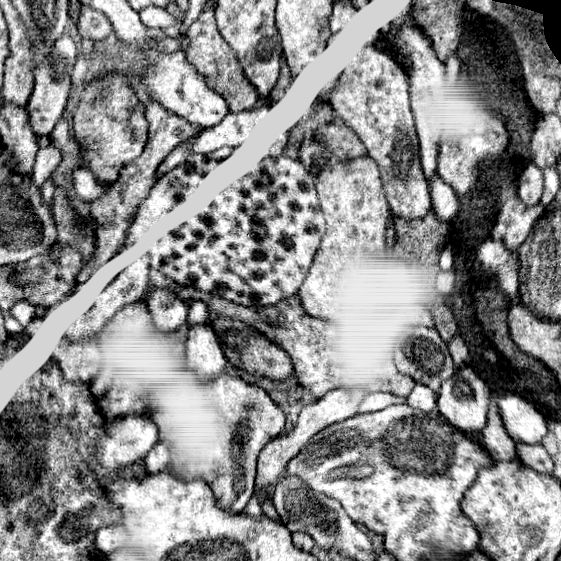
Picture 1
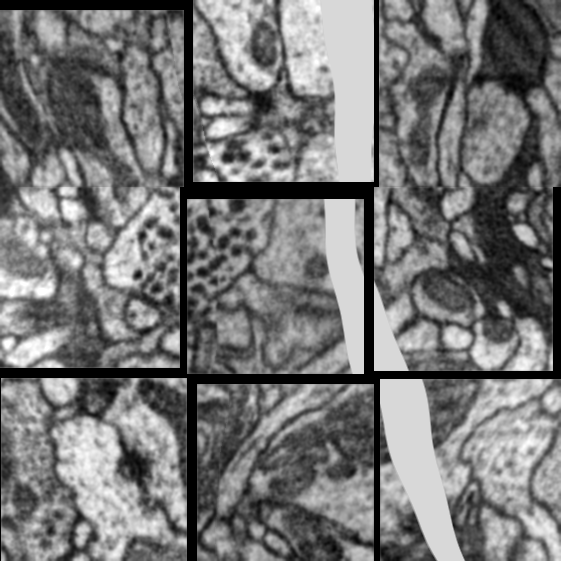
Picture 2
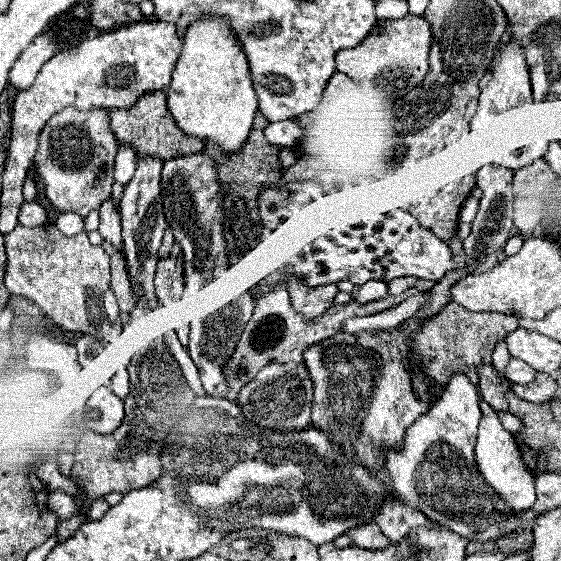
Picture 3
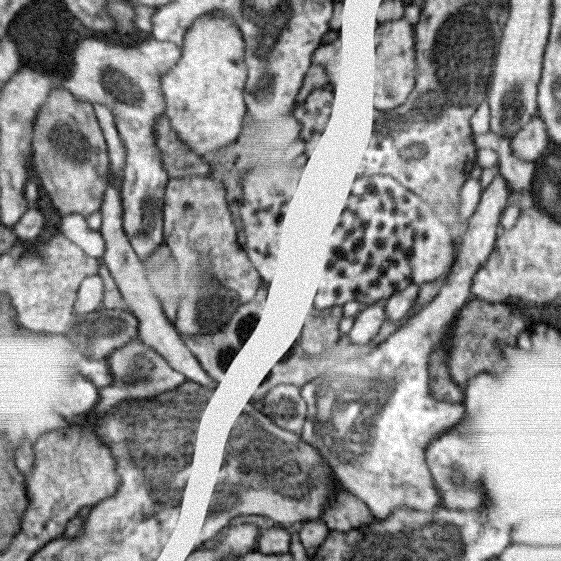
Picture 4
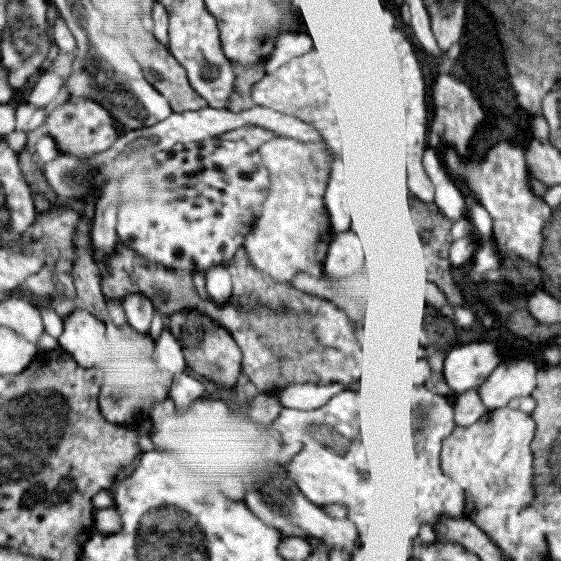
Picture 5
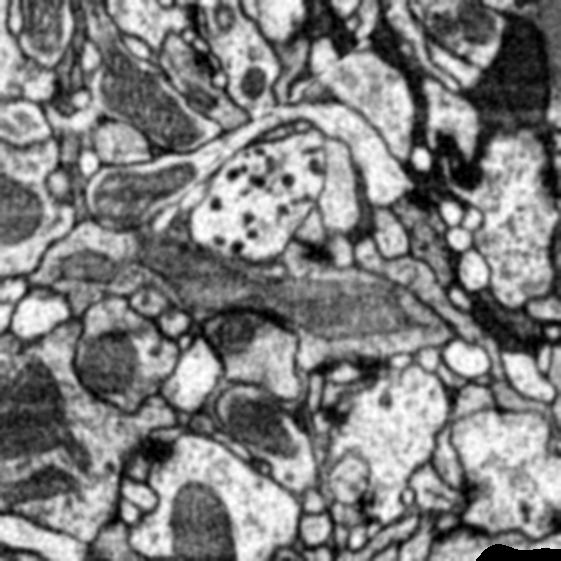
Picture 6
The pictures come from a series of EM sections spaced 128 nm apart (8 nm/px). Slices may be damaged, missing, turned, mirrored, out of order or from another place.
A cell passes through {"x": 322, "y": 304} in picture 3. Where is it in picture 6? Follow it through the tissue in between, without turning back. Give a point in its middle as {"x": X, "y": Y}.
{"x": 255, "y": 352}

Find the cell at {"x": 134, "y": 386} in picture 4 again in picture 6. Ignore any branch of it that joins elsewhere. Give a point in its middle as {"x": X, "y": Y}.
{"x": 344, "y": 374}

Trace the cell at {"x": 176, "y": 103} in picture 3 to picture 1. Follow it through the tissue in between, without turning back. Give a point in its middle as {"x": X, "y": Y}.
{"x": 303, "y": 7}

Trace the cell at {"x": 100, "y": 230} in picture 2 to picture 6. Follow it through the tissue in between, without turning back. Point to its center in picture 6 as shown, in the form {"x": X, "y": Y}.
{"x": 123, "y": 353}

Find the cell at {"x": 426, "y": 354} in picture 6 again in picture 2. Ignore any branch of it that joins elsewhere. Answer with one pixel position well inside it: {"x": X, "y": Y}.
{"x": 457, "y": 339}

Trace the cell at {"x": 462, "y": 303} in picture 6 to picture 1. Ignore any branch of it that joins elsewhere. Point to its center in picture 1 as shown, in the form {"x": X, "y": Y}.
{"x": 460, "y": 354}

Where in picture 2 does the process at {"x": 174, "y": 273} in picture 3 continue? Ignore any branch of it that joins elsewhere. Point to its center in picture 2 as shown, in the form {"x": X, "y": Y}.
{"x": 402, "y": 232}

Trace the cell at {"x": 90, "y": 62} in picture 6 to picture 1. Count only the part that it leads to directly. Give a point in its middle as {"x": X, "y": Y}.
{"x": 90, "y": 25}

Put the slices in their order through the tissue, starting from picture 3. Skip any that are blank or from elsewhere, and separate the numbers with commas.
3, 4, 2, 1, 5, 6

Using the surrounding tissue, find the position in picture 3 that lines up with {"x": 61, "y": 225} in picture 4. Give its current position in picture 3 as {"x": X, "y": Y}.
{"x": 67, "y": 218}

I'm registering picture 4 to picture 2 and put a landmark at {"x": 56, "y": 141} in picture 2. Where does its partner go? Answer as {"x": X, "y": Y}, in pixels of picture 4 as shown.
{"x": 491, "y": 105}

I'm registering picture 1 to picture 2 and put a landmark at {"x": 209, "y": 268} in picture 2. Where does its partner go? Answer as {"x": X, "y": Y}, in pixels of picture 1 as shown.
{"x": 244, "y": 252}

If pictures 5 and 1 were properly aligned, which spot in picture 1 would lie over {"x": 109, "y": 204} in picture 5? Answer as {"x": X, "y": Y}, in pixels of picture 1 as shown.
{"x": 143, "y": 214}

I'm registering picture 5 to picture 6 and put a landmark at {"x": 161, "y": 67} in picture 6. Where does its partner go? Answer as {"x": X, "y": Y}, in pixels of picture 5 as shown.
{"x": 126, "y": 54}

